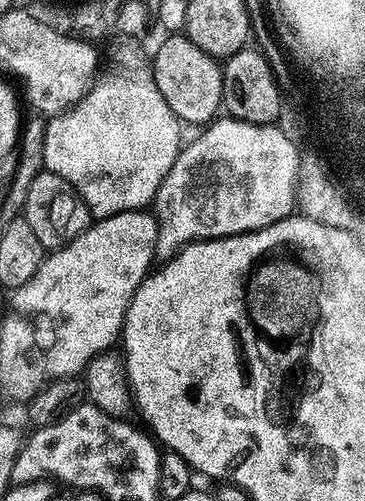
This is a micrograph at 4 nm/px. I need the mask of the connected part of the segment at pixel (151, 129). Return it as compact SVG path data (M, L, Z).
M108 79L93 84L88 94L72 109L47 118L44 126L44 169L71 181L93 218L118 215L122 211L143 209L153 204L162 179L180 154L182 122L169 113L108 113Z

